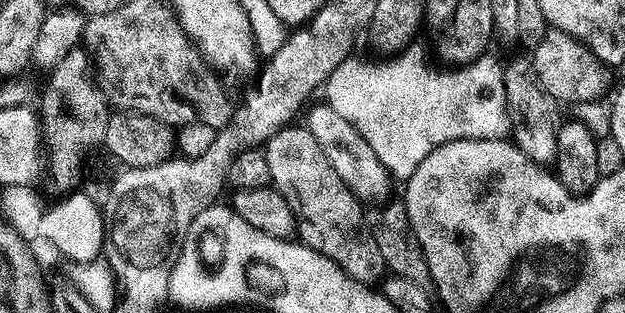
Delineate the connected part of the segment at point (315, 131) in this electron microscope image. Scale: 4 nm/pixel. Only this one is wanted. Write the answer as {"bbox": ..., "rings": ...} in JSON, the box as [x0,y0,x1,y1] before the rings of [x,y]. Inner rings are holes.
{"bbox":[303,102,391,202],"rings":[[[324,102],[312,104],[308,105],[307,111],[304,113],[306,116],[303,120],[303,127],[309,131],[311,138],[315,138],[315,142],[319,144],[319,150],[323,150],[327,162],[331,162],[331,170],[335,170],[335,174],[339,174],[339,178],[344,182],[346,188],[351,189],[357,195],[358,200],[362,202],[384,201],[386,199],[384,196],[389,192],[391,177],[379,160],[375,158],[375,152],[371,150],[371,146],[367,146],[367,142],[363,142],[363,138],[355,130],[355,126],[351,126],[351,122],[347,122],[347,118],[342,118],[338,112],[331,110],[329,104]]]}

